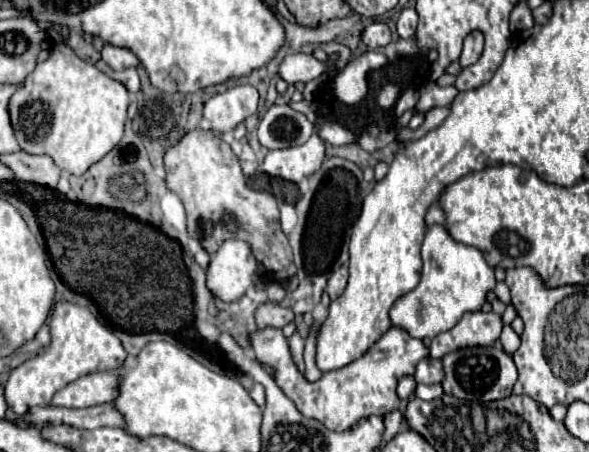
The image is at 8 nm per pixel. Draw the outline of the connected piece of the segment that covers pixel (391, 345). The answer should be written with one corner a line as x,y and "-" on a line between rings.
275,327
255,329
249,333
249,341
255,359
261,365
273,367
275,383
297,405
299,413
309,419
321,421
325,427
333,431
345,431
363,417
371,417
371,415
383,417
385,413
397,409
399,397
395,393
395,387
399,377
413,375
415,365
429,355
429,349
423,345
421,339
413,339
411,335
407,335
407,331
399,327
391,327
377,343
373,343
373,347
367,349
363,357
351,361
341,369
323,373
321,379
317,381
309,381
295,365
289,349
289,341
281,329

